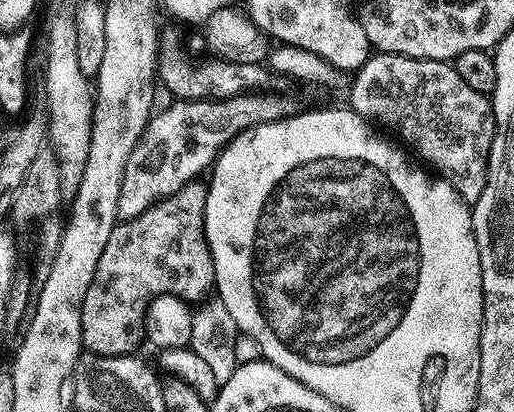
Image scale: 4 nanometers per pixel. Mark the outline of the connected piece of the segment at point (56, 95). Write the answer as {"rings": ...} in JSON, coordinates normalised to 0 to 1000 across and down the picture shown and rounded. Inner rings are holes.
{"rings":[[[115,63],[115,75],[97,95],[97,136],[89,143],[89,255],[97,265],[93,337],[111,371],[117,398],[121,461],[142,478],[152,466],[183,313],[185,223],[177,194],[148,148],[148,80],[134,63]]]}

